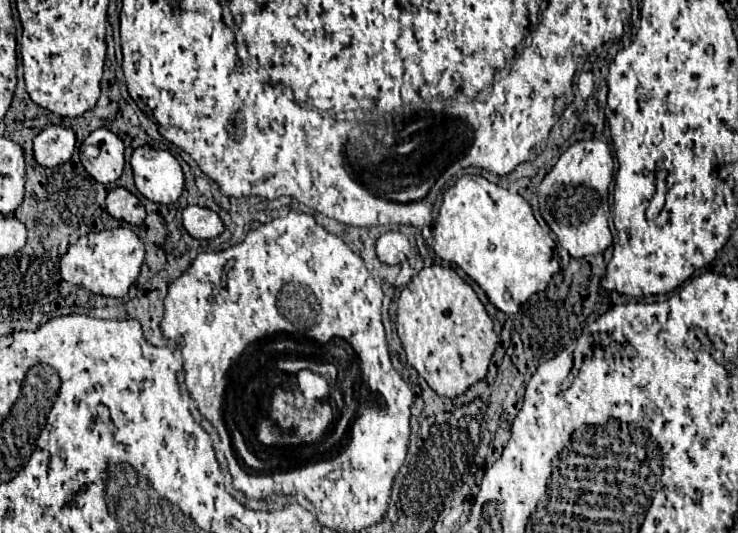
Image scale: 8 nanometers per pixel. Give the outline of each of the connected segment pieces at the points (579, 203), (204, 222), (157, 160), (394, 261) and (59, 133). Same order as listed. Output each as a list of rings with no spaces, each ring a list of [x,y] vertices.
[[[600,139],[576,141],[570,145],[538,185],[540,215],[556,233],[560,245],[572,257],[588,257],[602,253],[612,243],[608,229],[608,187],[614,177],[614,159],[606,143]]]
[[[190,205],[182,211],[182,223],[194,239],[214,239],[224,231],[224,223],[218,213],[198,205]]]
[[[142,145],[130,159],[138,191],[154,203],[174,203],[184,187],[180,163],[164,149]]]
[[[388,231],[384,235],[380,235],[380,239],[376,241],[376,253],[378,259],[386,265],[398,265],[400,263],[400,255],[410,251],[410,243],[408,239],[398,233],[398,231]]]
[[[48,125],[34,137],[34,159],[44,167],[62,165],[72,157],[76,135],[72,129]]]

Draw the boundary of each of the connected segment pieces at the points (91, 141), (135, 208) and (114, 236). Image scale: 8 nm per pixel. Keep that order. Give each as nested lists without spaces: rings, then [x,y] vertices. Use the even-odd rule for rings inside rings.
[[[102,127],[92,131],[84,139],[84,145],[96,145],[100,149],[100,155],[94,159],[94,163],[84,159],[84,155],[80,155],[84,169],[104,185],[114,183],[124,169],[124,143],[118,139],[118,135]]]
[[[116,187],[108,193],[106,197],[106,211],[120,219],[120,221],[126,221],[126,223],[132,223],[132,225],[140,225],[146,217],[146,211],[144,207],[140,205],[138,197],[132,195],[128,189],[124,187]]]
[[[128,227],[106,229],[98,233],[88,233],[68,247],[68,253],[60,261],[60,275],[64,281],[84,287],[96,295],[104,297],[124,297],[130,285],[140,275],[144,263],[144,243]]]

